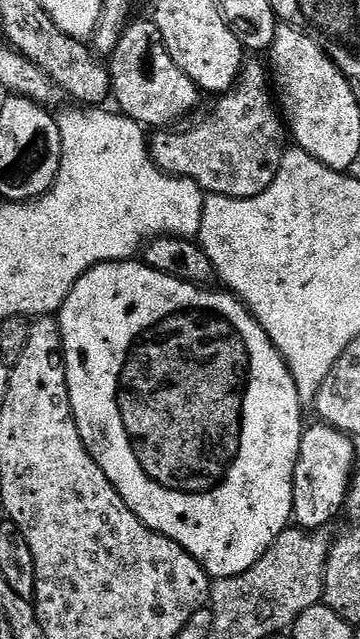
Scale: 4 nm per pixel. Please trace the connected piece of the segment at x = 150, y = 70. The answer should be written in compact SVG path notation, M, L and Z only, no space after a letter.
M133 19L124 29L107 66L112 79L111 99L117 104L115 107L145 129L167 129L175 125L172 124L175 120L191 117L201 107L200 89L174 62L174 58L170 58L155 19Z

